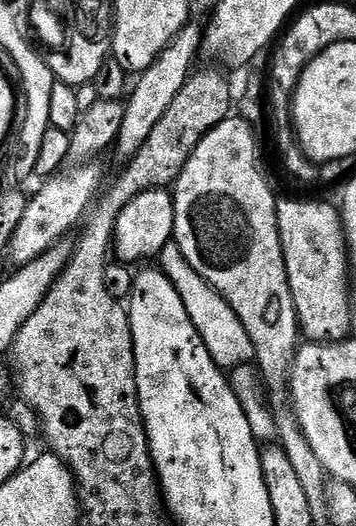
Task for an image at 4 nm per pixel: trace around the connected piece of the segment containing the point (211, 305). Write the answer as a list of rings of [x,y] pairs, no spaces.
[[[169,243],[162,249],[160,268],[168,275],[176,291],[180,291],[189,318],[192,319],[197,333],[208,347],[209,354],[212,355],[219,368],[233,369],[243,363],[253,362],[255,345],[249,338],[248,331],[244,330],[244,325],[240,323],[239,316],[232,310],[229,303],[184,259],[178,245]]]

